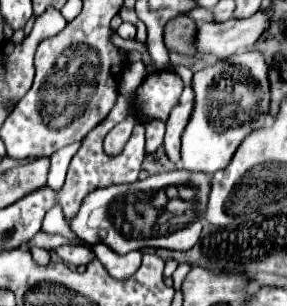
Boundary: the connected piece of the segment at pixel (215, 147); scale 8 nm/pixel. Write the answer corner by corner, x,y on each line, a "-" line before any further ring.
214,67
196,71
192,77
192,85
194,109
186,125
186,131
182,133
182,167
186,171
206,171
212,175
228,167
234,151
240,147
246,135
264,127
264,117
256,115
256,107
252,107
250,101
226,105
222,97
222,73
216,73

